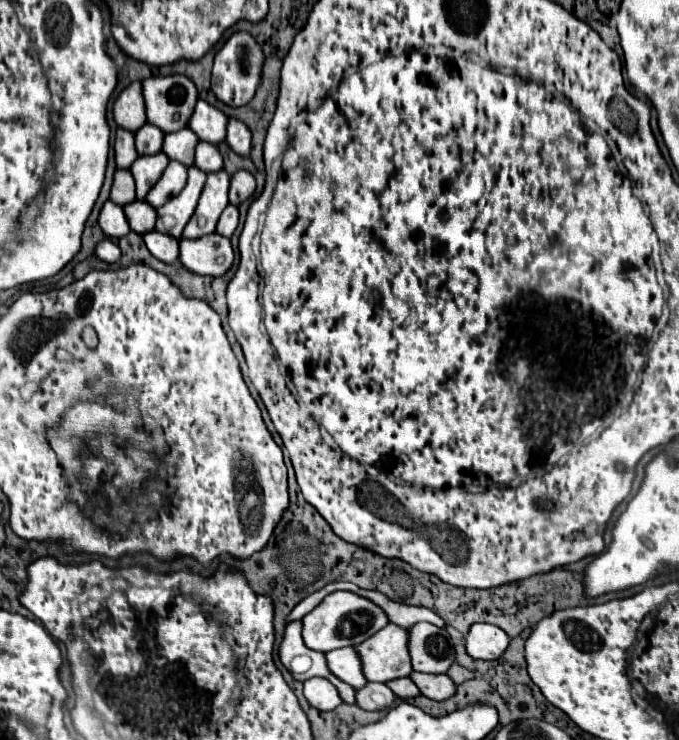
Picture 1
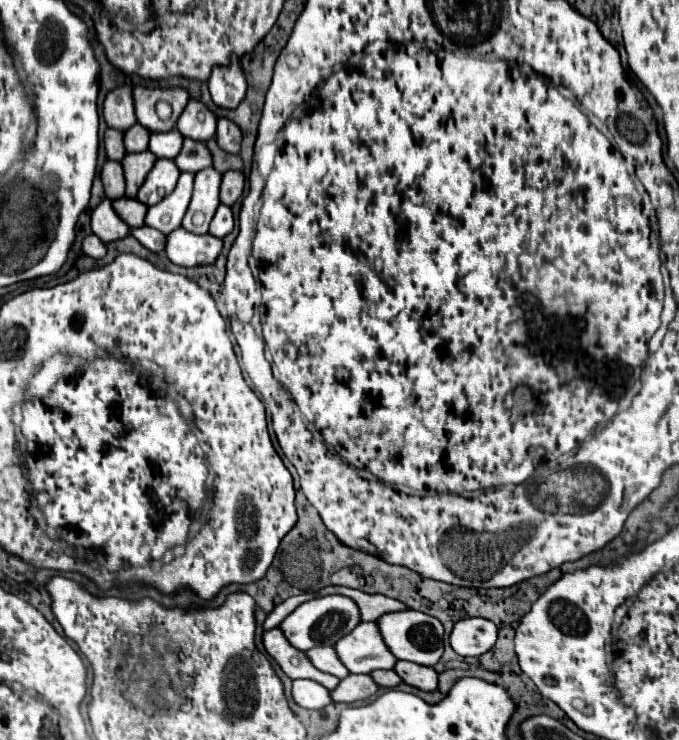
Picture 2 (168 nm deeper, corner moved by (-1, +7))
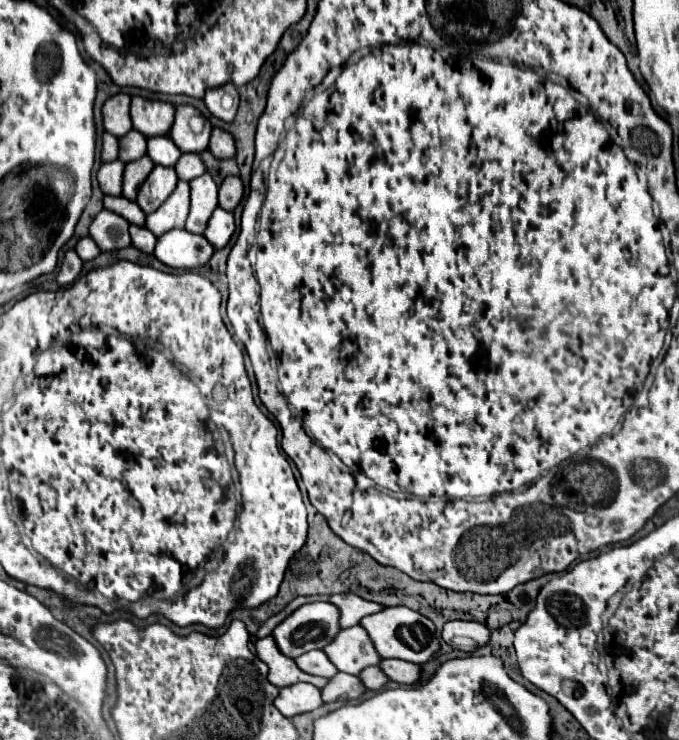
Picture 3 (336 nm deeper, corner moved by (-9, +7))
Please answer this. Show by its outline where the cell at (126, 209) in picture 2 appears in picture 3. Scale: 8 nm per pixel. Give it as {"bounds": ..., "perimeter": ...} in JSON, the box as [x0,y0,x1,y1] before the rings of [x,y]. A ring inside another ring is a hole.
{"bounds":[104,197,146,225],"perimeter":[[[104,197],[104,209],[124,217],[132,225],[144,225],[146,221],[144,211],[134,201],[124,199],[124,197]]]}

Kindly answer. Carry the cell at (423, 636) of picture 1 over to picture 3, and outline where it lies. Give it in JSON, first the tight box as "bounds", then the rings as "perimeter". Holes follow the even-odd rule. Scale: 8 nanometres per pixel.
{"bounds":[358,607,440,663],"perimeter":[[[386,607],[380,613],[364,617],[358,625],[368,631],[368,637],[372,639],[372,645],[376,647],[376,653],[382,659],[394,657],[412,663],[426,663],[440,647],[440,637],[434,623],[424,615],[410,611],[408,607]]]}

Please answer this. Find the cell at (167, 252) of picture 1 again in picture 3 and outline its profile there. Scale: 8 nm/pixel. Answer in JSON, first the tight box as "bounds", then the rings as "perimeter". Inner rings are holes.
{"bounds":[128,225,156,253],"perimeter":[[[130,225],[128,229],[132,245],[144,253],[152,253],[154,245],[156,245],[156,237],[152,231],[148,231],[146,227],[138,227],[138,225]]]}

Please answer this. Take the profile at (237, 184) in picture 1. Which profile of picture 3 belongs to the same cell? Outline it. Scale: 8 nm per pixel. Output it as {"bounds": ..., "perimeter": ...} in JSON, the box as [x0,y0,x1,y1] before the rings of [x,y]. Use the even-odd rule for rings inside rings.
{"bounds":[218,177,244,211],"perimeter":[[[226,177],[218,189],[218,205],[226,211],[234,211],[234,207],[242,201],[244,185],[240,177]]]}

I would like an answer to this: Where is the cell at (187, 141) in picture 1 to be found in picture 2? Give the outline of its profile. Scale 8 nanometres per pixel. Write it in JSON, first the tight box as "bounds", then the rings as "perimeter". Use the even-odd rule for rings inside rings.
{"bounds":[150,129,184,159],"perimeter":[[[174,129],[168,133],[152,133],[150,135],[150,151],[160,159],[160,157],[168,157],[168,159],[176,159],[176,155],[180,153],[180,147],[184,143],[184,137]]]}

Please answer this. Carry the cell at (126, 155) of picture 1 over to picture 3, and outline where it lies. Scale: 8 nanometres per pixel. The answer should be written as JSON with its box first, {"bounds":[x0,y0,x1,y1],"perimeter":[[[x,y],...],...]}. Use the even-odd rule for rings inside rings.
{"bounds":[102,133,118,163],"perimeter":[[[104,133],[102,135],[102,163],[108,163],[108,161],[114,161],[118,157],[118,139],[110,133]]]}

